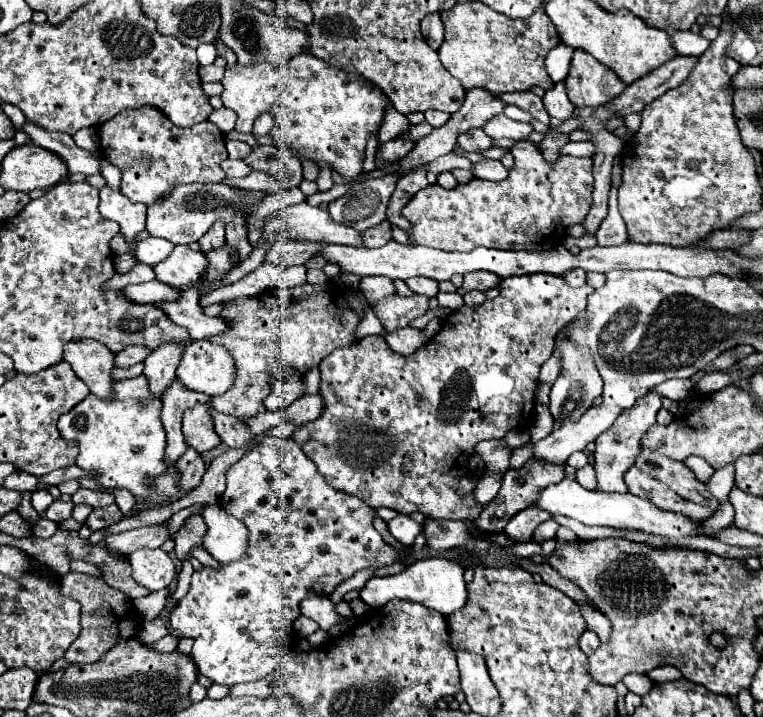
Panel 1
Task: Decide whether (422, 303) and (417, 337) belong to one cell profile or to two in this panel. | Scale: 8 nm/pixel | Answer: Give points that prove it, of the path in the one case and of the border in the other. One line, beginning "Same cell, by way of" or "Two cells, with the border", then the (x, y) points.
Two cells, with the border (386, 332), (395, 332), (395, 329), (402, 329), (403, 327), (410, 326)

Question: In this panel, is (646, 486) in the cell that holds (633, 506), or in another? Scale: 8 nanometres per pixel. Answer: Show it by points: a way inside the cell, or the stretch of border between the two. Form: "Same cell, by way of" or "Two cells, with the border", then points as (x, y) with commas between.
Two cells, with the border (628, 492), (641, 499), (650, 501), (659, 509), (663, 509), (663, 511), (678, 513), (687, 516), (690, 520), (701, 520), (704, 522)

